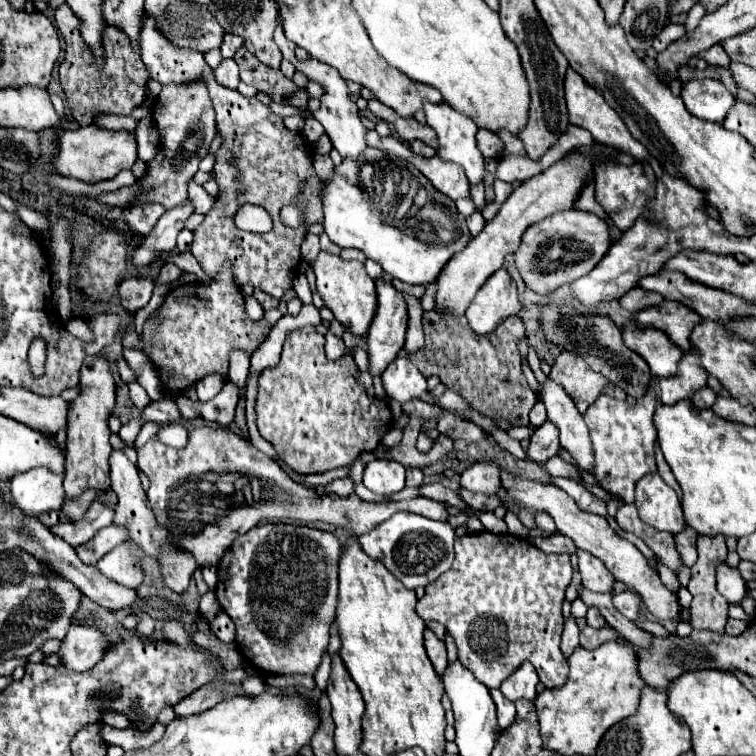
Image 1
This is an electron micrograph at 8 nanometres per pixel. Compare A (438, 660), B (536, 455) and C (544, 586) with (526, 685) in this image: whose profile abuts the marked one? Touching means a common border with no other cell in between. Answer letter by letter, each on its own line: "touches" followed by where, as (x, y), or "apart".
A: apart
B: apart
C: touches (516, 670)

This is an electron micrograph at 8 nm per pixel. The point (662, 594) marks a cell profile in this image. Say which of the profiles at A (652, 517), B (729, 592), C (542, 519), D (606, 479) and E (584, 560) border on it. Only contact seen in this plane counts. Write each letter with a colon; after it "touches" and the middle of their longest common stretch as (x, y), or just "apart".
A: apart
B: apart
C: touches (549, 515)
D: apart
E: touches (600, 560)

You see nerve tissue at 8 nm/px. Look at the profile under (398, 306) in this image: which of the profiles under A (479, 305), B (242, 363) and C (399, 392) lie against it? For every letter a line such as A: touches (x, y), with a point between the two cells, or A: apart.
A: apart
B: apart
C: touches (388, 365)

